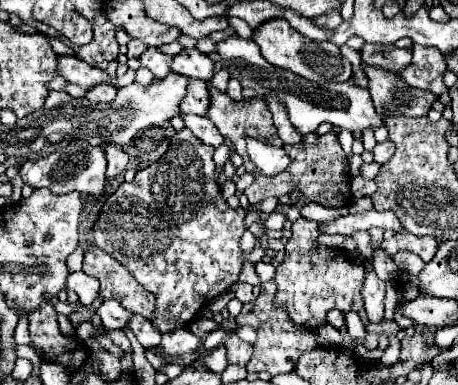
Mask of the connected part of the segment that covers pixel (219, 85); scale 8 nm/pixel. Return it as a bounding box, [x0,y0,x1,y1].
[211,67,230,93]

